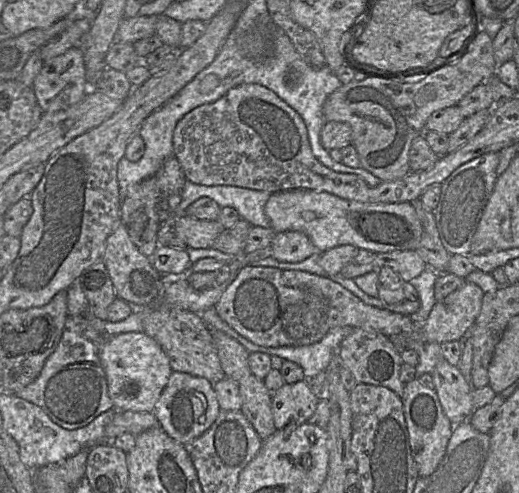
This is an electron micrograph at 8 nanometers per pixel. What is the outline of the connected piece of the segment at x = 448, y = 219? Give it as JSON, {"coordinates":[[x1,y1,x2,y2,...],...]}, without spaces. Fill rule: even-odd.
{"coordinates":[[490,152,456,168,442,183,438,206,433,211,439,236,451,255,469,255,472,237,478,227,497,179,499,154]]}

